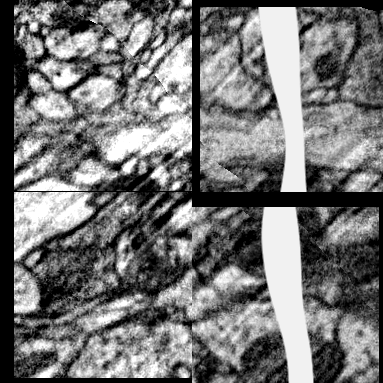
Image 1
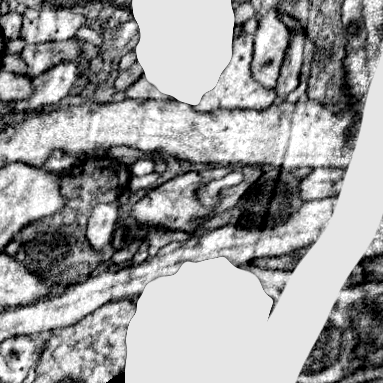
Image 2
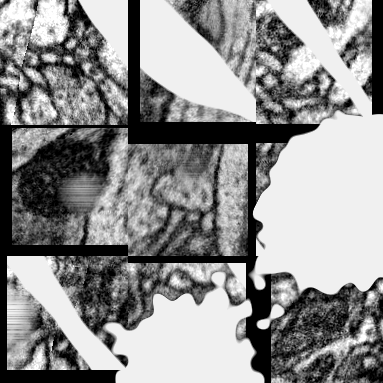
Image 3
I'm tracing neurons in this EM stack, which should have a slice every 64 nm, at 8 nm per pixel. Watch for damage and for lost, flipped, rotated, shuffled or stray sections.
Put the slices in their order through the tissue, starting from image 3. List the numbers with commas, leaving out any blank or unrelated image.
3, 1, 2

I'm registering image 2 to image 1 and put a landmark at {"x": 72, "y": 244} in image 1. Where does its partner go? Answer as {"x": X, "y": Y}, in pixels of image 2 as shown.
{"x": 49, "y": 232}

